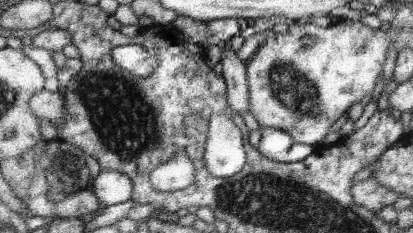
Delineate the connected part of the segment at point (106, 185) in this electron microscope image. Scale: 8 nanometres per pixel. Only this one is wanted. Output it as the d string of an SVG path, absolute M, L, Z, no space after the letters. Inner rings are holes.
M101 170L94 181L94 192L106 206L121 204L131 200L134 181L124 172Z

